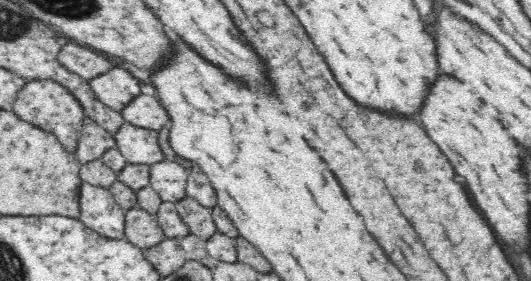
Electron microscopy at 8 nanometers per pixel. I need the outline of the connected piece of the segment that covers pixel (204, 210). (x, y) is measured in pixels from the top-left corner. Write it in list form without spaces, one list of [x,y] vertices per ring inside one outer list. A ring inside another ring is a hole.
[[[185,196],[175,203],[177,212],[188,226],[191,235],[206,242],[216,234],[216,224],[212,219],[212,209],[199,204],[194,198]]]

